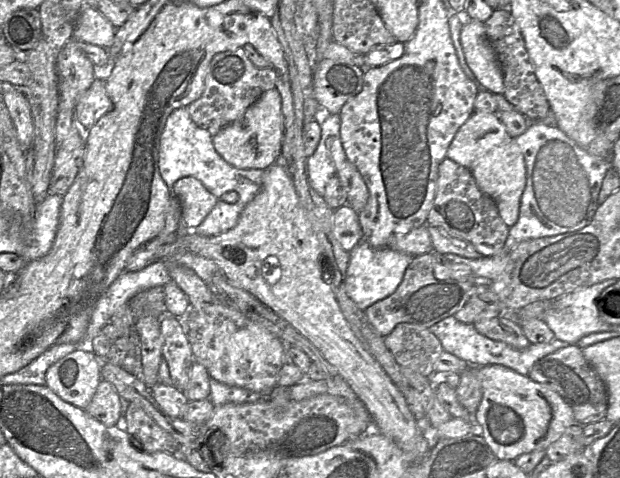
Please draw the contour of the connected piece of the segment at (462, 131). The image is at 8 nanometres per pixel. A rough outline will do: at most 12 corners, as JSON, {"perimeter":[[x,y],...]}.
{"perimeter":[[475,110],[446,158],[470,170],[508,227],[525,161],[498,114]]}

